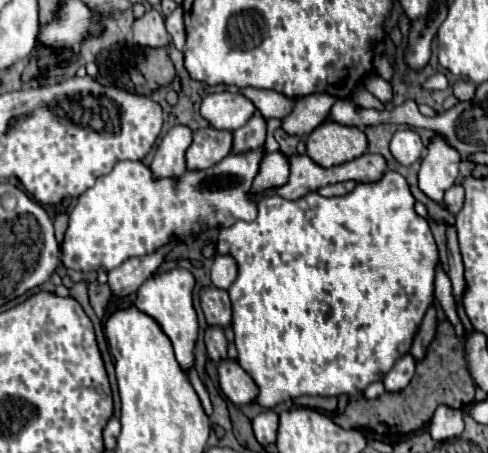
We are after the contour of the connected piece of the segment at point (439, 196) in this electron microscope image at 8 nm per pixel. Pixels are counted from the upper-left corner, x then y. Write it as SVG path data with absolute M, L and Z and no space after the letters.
M441 136L433 138L419 170L419 188L429 200L443 204L445 190L455 184L459 160L459 152L453 152L453 148L449 148Z

